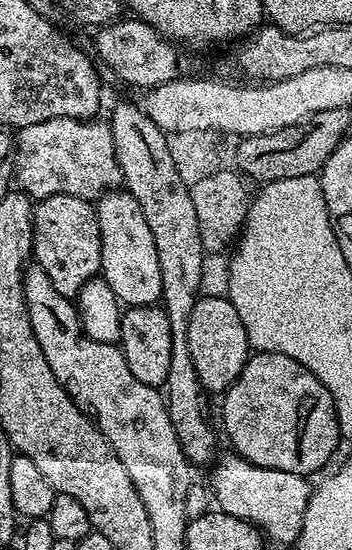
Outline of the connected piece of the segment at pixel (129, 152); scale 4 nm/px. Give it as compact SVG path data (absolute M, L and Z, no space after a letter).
M133 102L119 103L107 115L107 121L115 140L115 160L119 160L124 189L135 196L135 200L139 200L139 208L143 208L143 216L151 227L155 252L159 256L159 272L163 276L160 305L171 324L171 372L167 372L163 387L171 424L190 464L194 467L208 467L219 454L217 434L209 419L210 395L199 380L199 372L195 372L191 348L187 348L187 324L191 320L191 308L195 308L197 299L202 297L200 276L203 260L207 255L200 238L191 190L183 183L174 161L171 160L167 134L138 103L137 106Z

